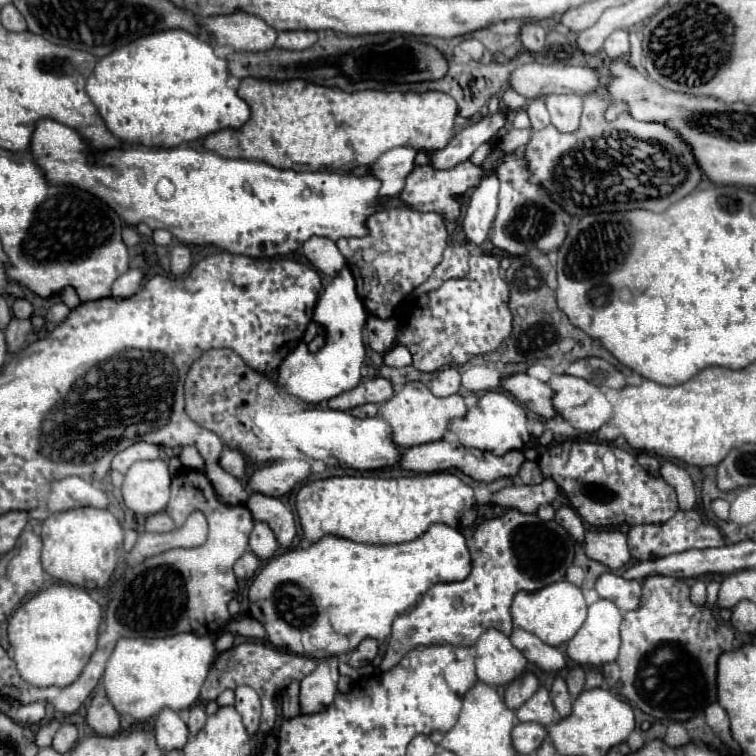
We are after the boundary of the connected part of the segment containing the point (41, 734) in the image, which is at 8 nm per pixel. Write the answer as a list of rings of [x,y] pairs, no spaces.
[[[49,722],[49,724],[45,724],[45,726],[39,728],[39,732],[37,732],[37,746],[39,746],[39,748],[51,746],[53,736],[55,736],[55,732],[57,732],[57,726],[59,726],[57,722]]]

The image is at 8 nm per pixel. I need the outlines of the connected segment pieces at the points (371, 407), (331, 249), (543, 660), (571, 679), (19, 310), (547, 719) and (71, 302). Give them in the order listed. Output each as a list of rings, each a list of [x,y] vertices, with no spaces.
[[[361,404],[361,406],[353,408],[351,414],[357,418],[367,418],[367,416],[377,416],[377,410],[379,410],[377,404]]]
[[[311,236],[303,242],[303,254],[319,272],[327,276],[335,276],[347,264],[335,242],[323,236]]]
[[[517,628],[511,632],[509,638],[511,638],[513,646],[519,648],[523,652],[523,656],[537,668],[541,668],[545,672],[557,672],[565,666],[563,654],[557,648],[543,644],[535,634],[529,634],[529,632]]]
[[[573,666],[567,676],[565,676],[565,682],[569,686],[569,694],[575,698],[581,690],[583,690],[583,684],[585,684],[585,670],[581,666]]]
[[[17,298],[13,302],[13,308],[11,310],[13,310],[13,314],[17,318],[31,318],[31,314],[33,314],[33,306],[27,300],[23,300],[23,298]]]
[[[539,688],[523,706],[517,710],[517,718],[521,722],[537,722],[543,726],[549,726],[555,718],[555,706],[549,698],[547,688]]]
[[[71,286],[63,288],[63,290],[59,292],[59,298],[61,298],[69,308],[75,308],[75,306],[79,306],[79,304],[81,304],[81,300],[79,300],[79,296],[77,296],[75,288],[71,288]]]

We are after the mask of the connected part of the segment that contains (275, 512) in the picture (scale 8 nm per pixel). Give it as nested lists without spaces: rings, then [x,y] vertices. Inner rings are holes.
[[[253,492],[247,500],[247,508],[251,510],[255,520],[267,522],[275,530],[275,536],[281,546],[289,546],[293,542],[297,532],[295,518],[293,512],[279,498]]]

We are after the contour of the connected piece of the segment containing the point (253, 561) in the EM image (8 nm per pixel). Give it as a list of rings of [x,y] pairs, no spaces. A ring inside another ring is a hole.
[[[245,552],[245,554],[235,562],[235,576],[237,576],[237,578],[251,578],[257,568],[259,568],[259,558],[257,558],[253,552]]]

